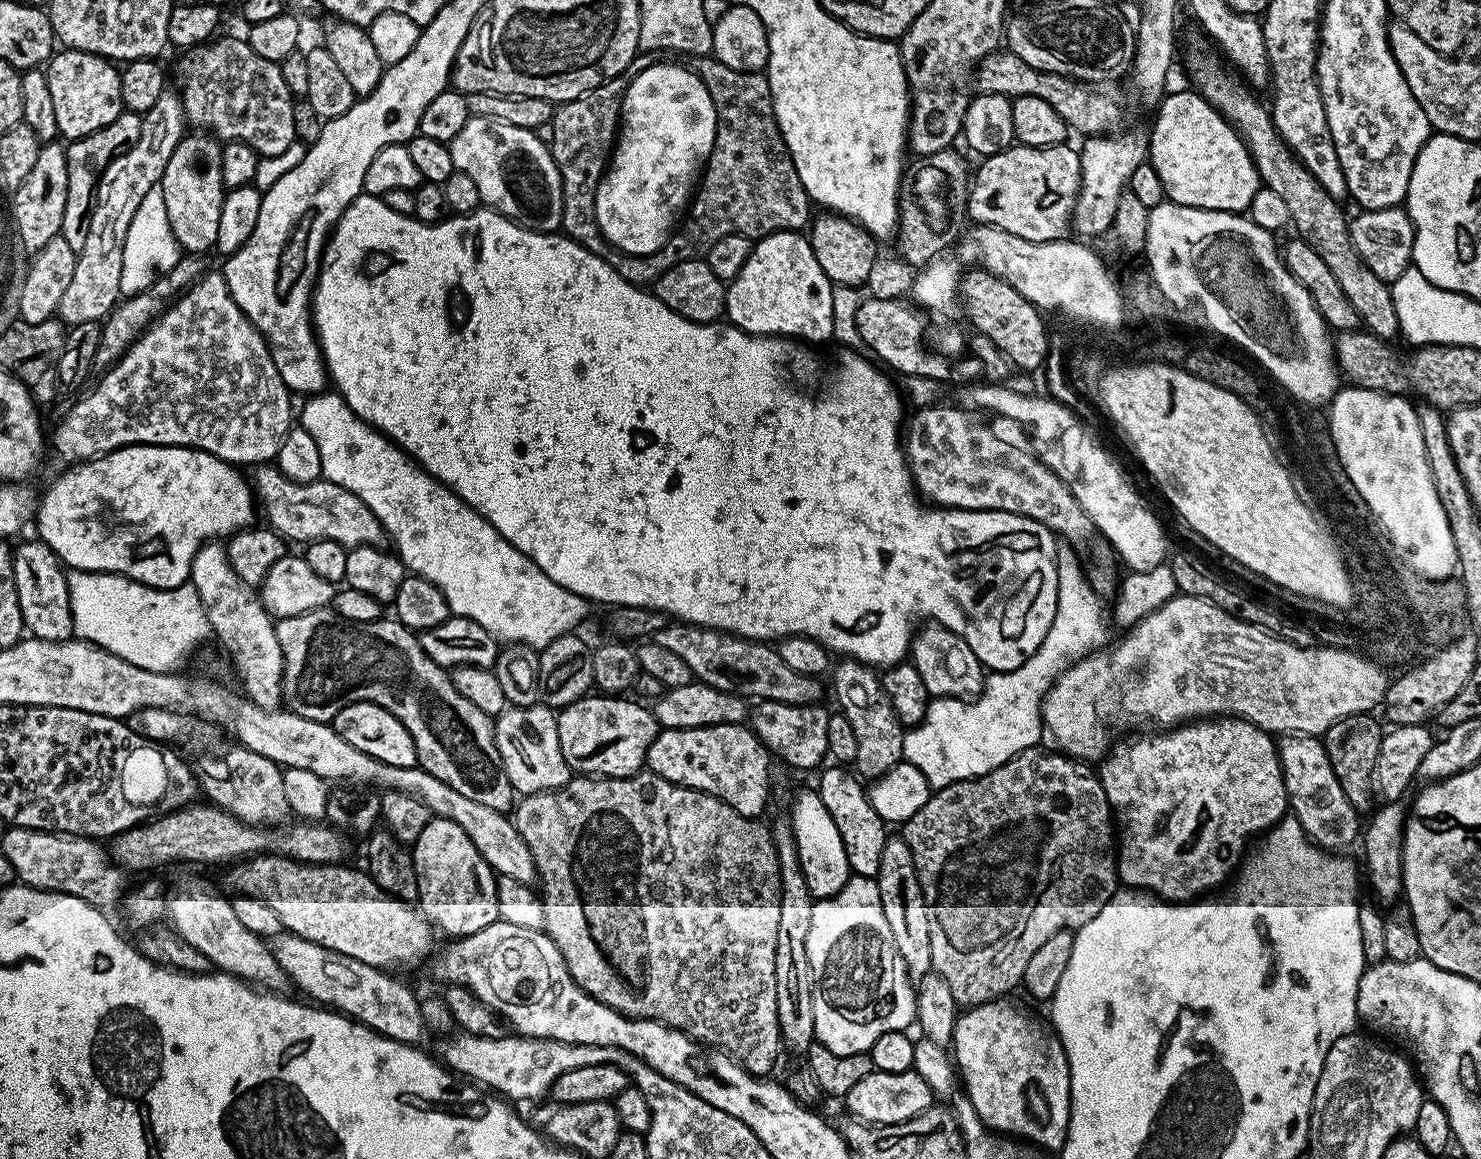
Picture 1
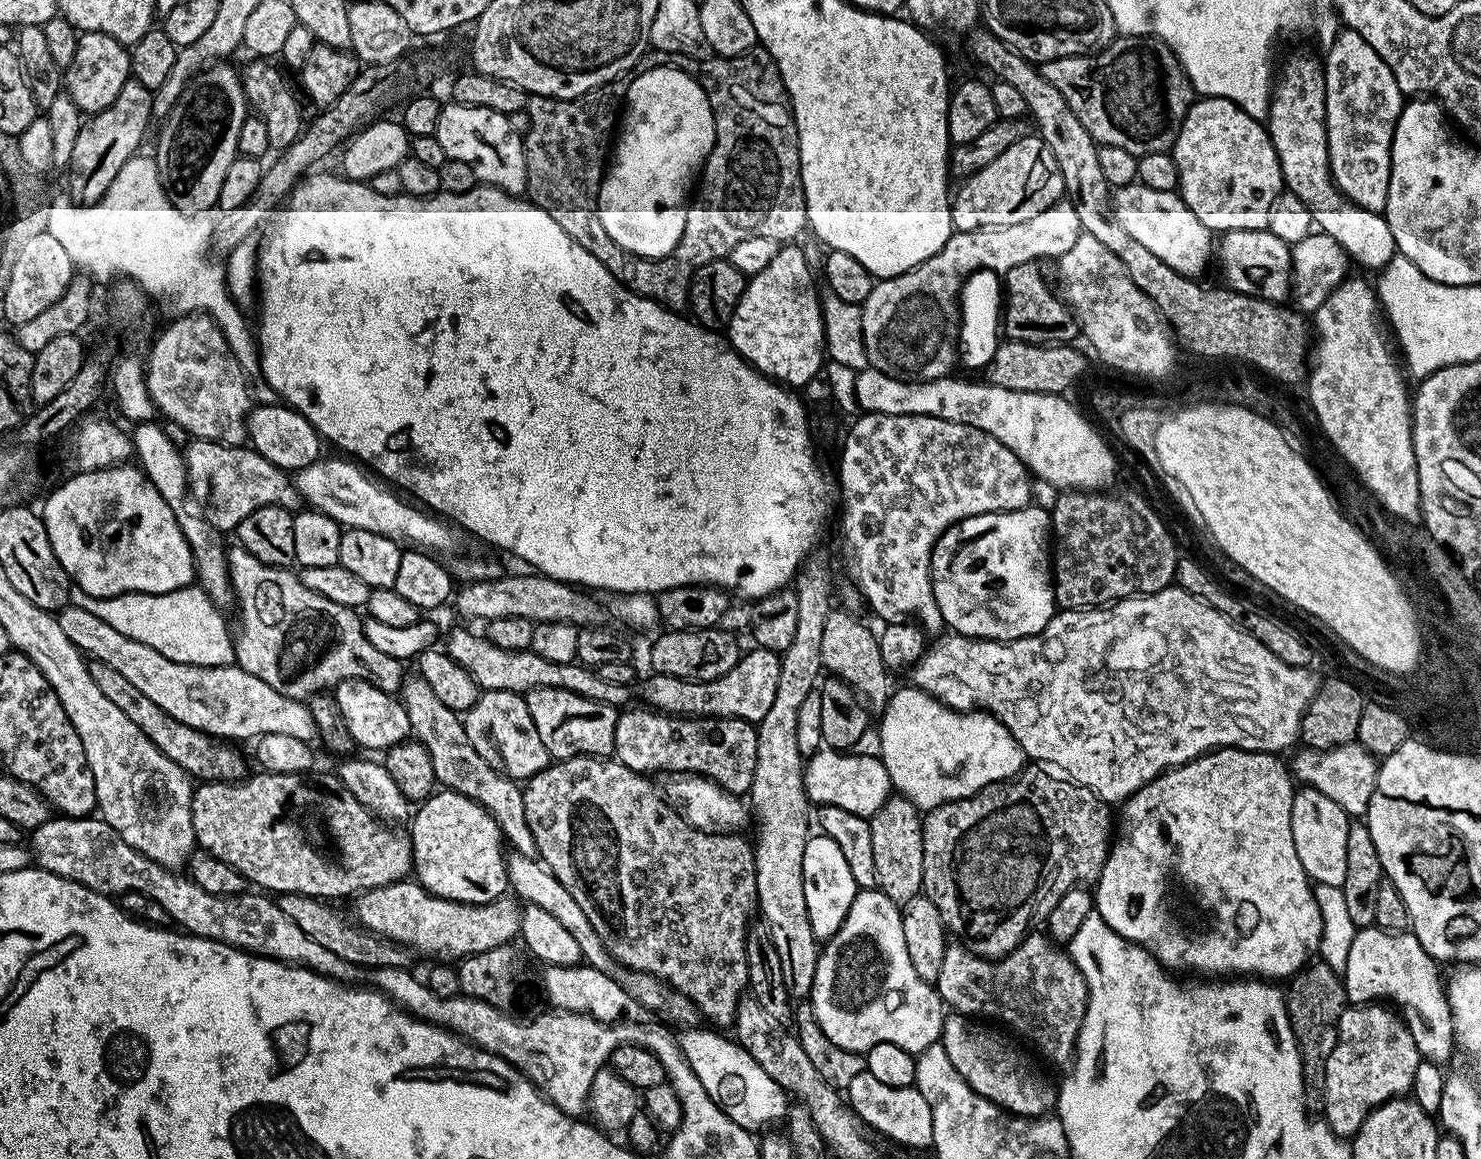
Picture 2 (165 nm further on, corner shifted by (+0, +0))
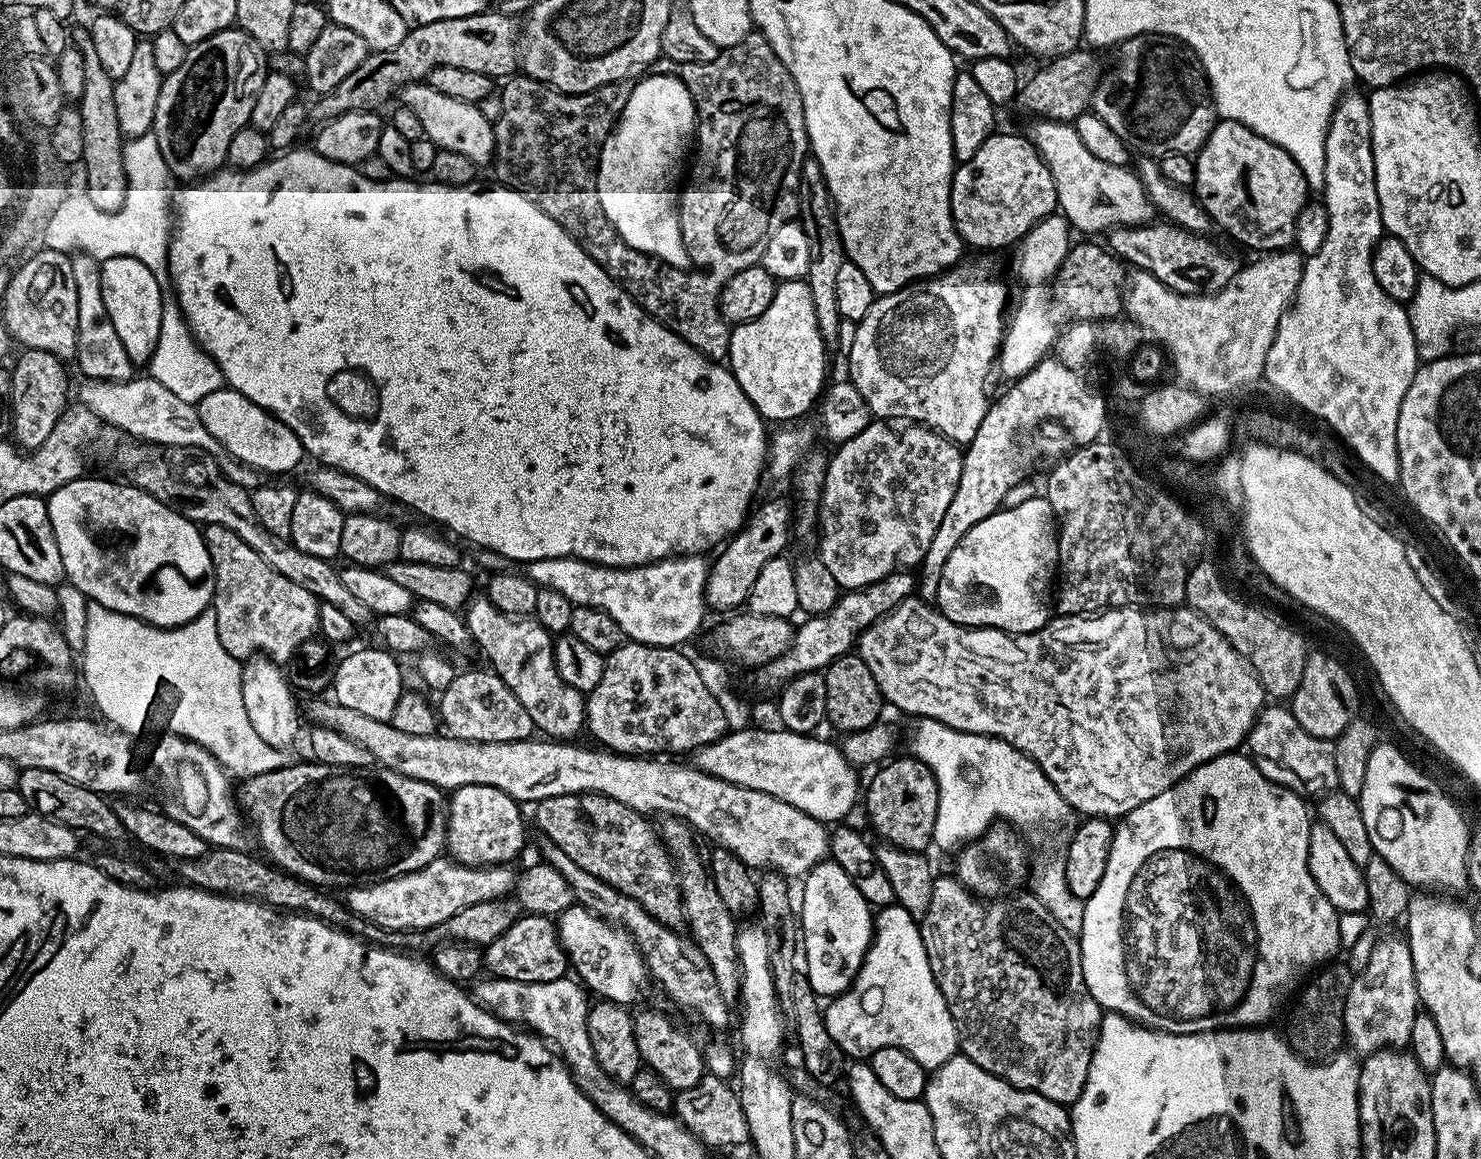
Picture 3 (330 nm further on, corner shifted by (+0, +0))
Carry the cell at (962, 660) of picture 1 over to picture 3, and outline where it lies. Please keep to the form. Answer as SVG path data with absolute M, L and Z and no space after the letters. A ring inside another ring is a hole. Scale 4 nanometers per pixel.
M869 422L862 431L854 434L854 438L843 441L835 453L831 453L828 462L828 473L824 483L824 494L820 503L820 535L818 537L819 560L826 570L834 574L841 589L858 590L867 584L886 578L886 574L897 571L901 566L919 565L921 558L930 550L930 541L934 539L934 530L938 530L938 522L942 522L942 514L946 514L946 506L950 506L950 498L954 498L954 490L958 490L958 482L962 478L963 460L961 445L947 440L941 432L925 428L922 424L909 423L907 426L893 426L888 422Z

